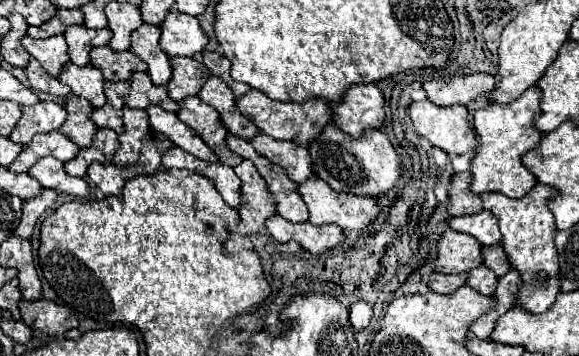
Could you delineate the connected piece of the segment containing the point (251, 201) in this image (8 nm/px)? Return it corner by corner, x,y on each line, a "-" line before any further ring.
243,160
233,170
241,178
241,204
237,208
239,222
227,228
229,232
243,236
263,232
263,222
267,220
267,216
275,214
271,196
267,196
267,184
263,184
263,178
259,176
251,160

